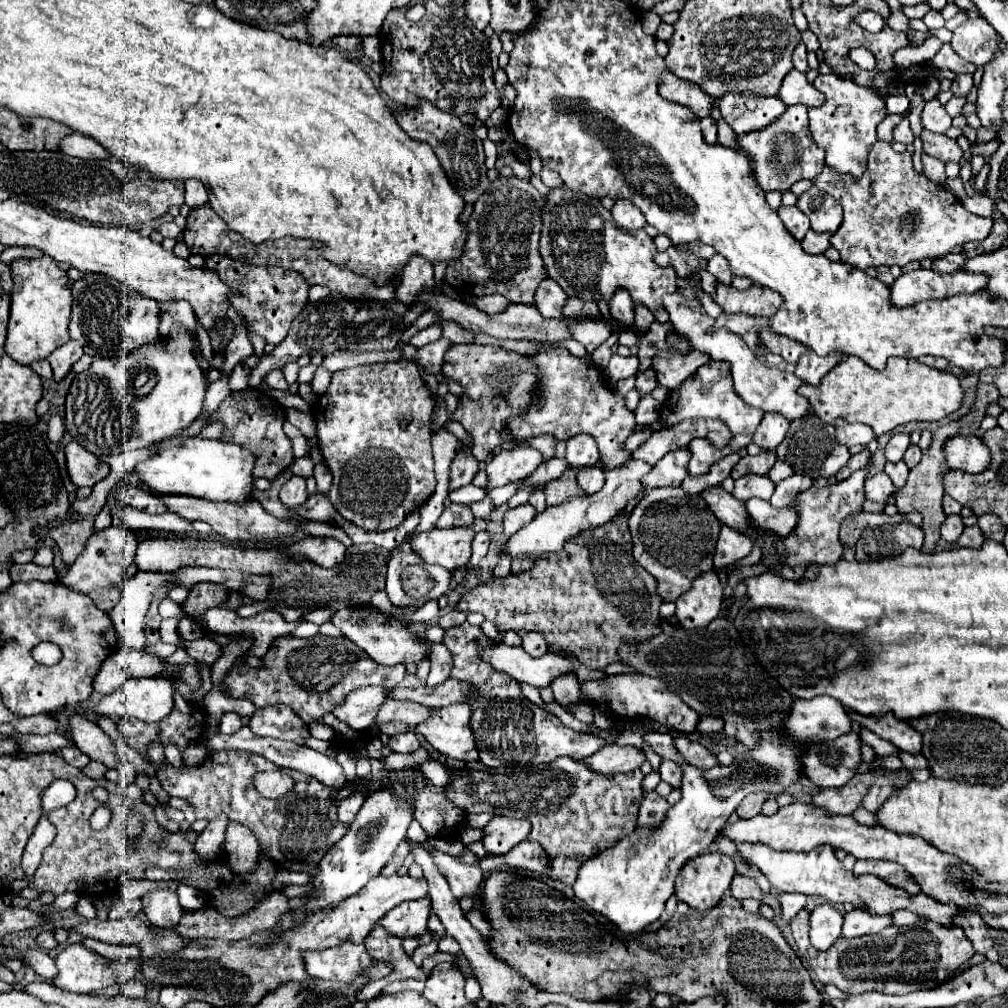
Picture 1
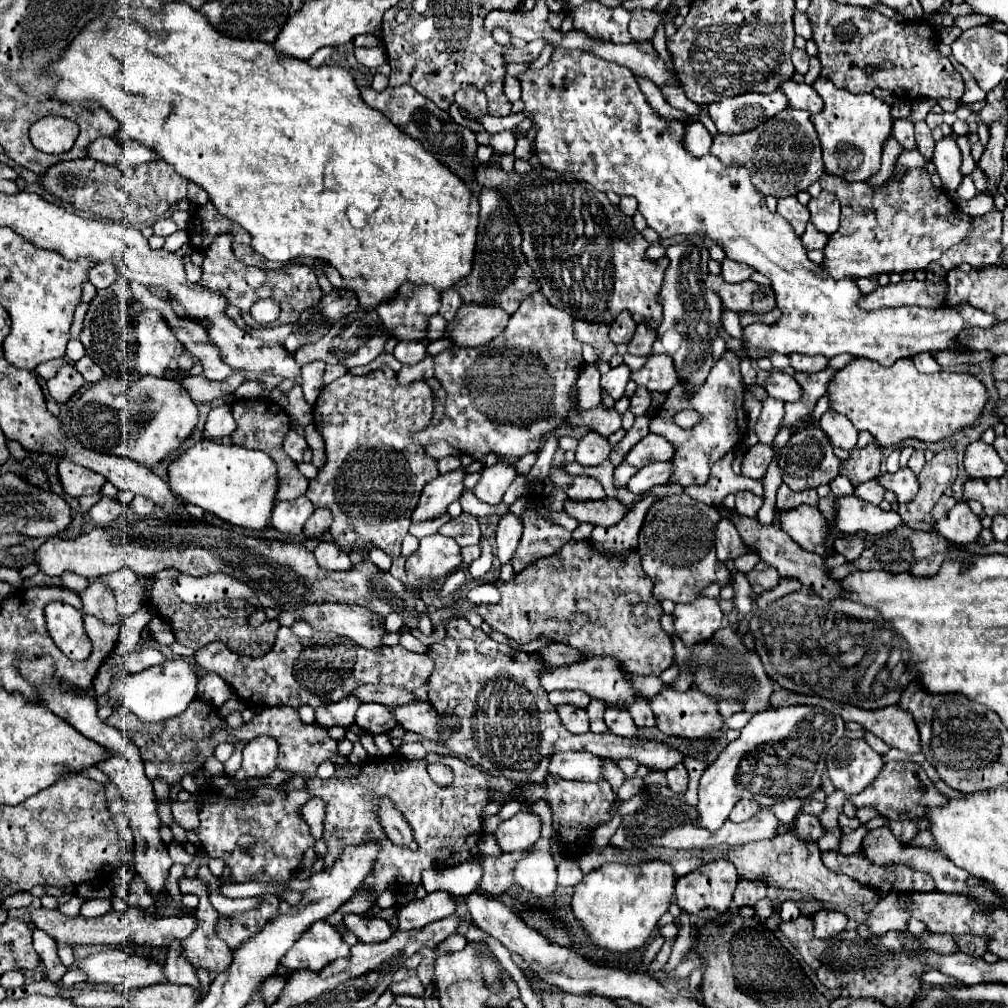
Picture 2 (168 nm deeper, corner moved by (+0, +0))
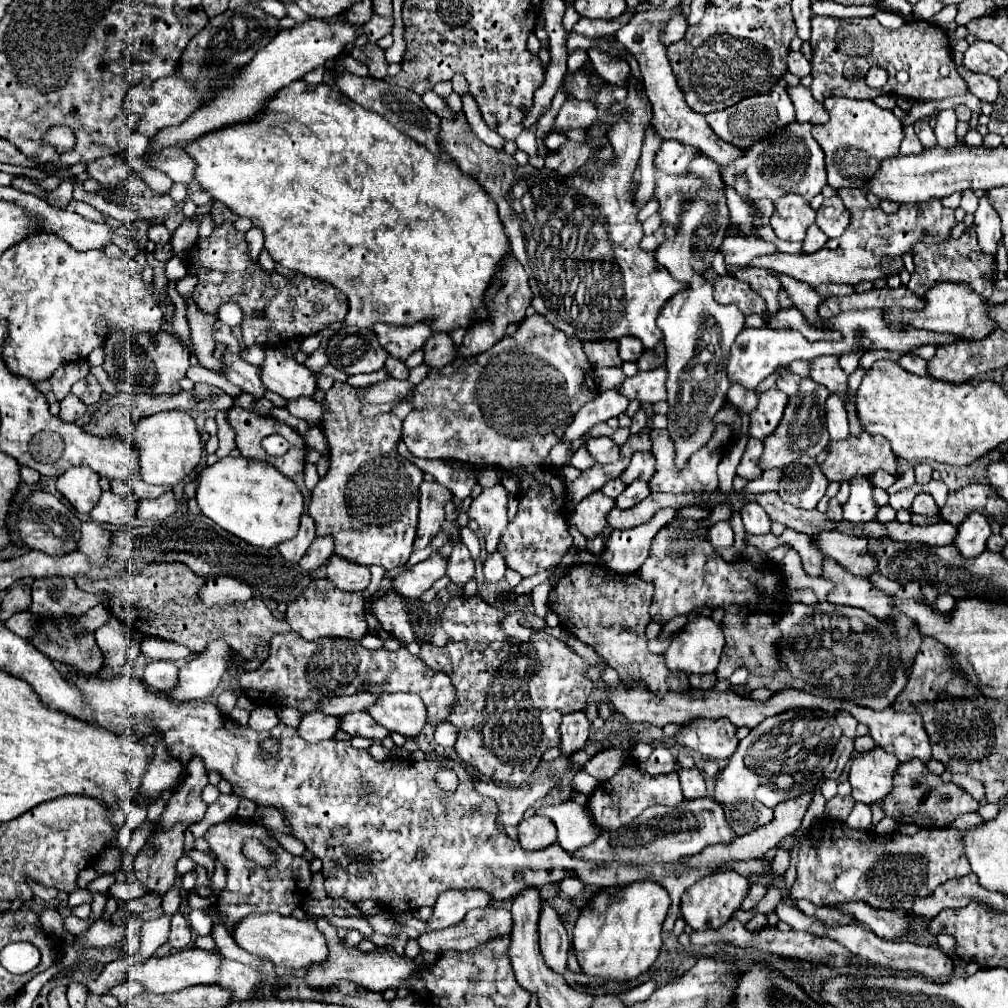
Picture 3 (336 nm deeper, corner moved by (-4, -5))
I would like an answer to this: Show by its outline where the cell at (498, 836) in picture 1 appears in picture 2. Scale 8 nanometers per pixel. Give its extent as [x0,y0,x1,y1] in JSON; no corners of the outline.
[494,811,540,851]

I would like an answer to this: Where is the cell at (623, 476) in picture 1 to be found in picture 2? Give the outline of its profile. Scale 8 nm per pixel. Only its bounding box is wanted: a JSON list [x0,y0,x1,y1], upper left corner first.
[614,461,638,487]

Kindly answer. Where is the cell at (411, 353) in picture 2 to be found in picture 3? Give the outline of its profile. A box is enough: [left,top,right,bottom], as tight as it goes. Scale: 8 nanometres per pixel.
[384,356,408,380]

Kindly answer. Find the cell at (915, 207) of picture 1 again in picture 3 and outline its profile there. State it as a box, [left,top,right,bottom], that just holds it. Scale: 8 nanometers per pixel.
[750,188,956,286]

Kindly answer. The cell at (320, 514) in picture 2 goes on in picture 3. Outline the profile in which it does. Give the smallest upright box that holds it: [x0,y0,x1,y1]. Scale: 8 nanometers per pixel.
[298,536,334,574]

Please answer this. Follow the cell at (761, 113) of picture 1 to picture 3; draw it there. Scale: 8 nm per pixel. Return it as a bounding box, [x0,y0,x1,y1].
[706,82,794,150]

